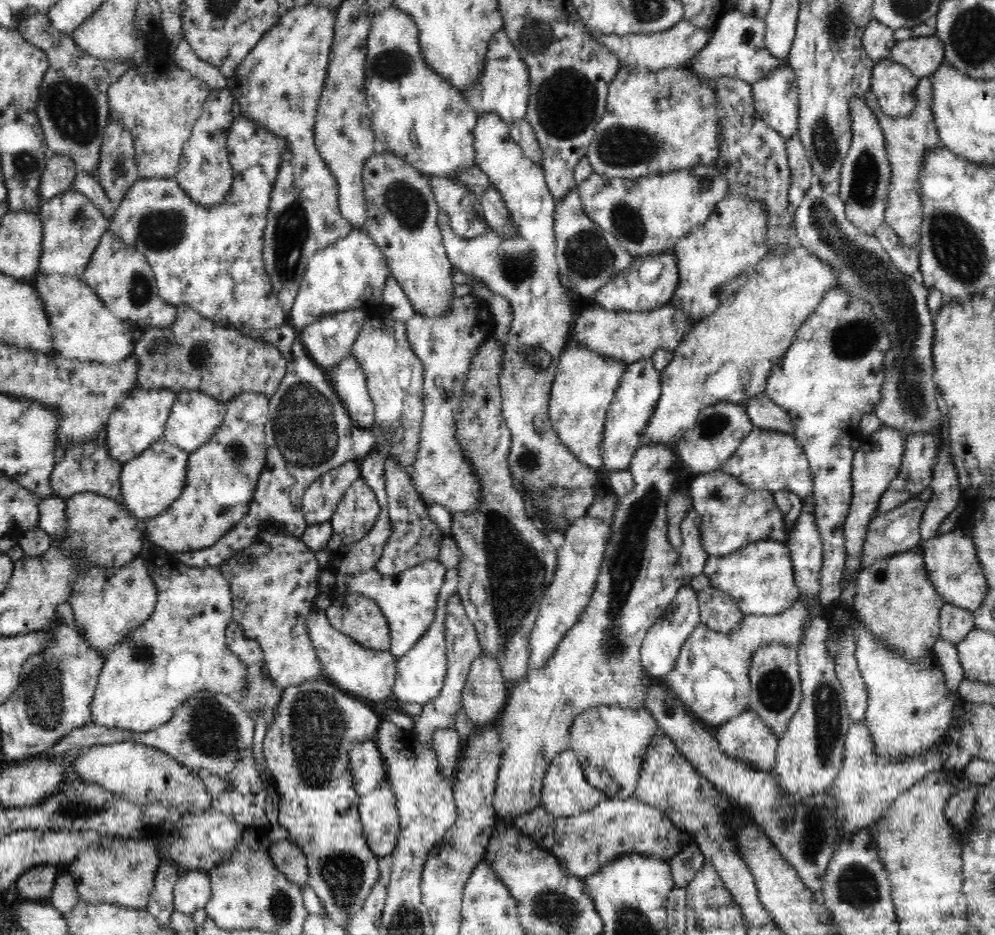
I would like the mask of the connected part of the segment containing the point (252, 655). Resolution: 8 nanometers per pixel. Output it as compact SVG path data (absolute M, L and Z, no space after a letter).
M234 618L226 626L226 641L229 650L247 665L249 674L258 674L264 660L264 652L260 647L260 643L248 638L244 628L234 621Z

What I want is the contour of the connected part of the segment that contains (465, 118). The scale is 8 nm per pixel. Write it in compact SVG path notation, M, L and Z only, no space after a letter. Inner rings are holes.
M393 4L372 17L365 89L379 149L404 158L426 176L456 178L476 166L474 132L478 114L458 89L427 65L414 19Z

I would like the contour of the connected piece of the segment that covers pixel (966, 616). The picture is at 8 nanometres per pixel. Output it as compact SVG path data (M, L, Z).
M944 604L939 615L939 636L956 645L975 629L974 614L971 611Z

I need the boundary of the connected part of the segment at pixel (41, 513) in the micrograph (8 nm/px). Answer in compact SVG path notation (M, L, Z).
M46 497L38 501L38 524L53 540L66 536L66 501L58 497Z

